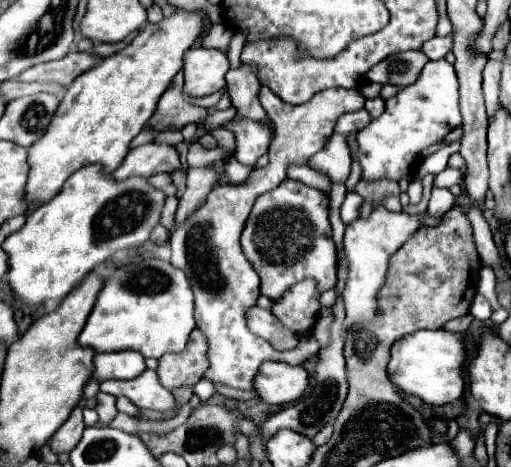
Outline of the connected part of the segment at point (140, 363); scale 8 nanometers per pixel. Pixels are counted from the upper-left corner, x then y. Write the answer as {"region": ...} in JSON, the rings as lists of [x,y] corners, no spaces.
{"region":[[[117,351],[117,353],[97,353],[95,355],[95,373],[99,381],[105,379],[133,379],[145,371],[145,359],[139,351]]]}

